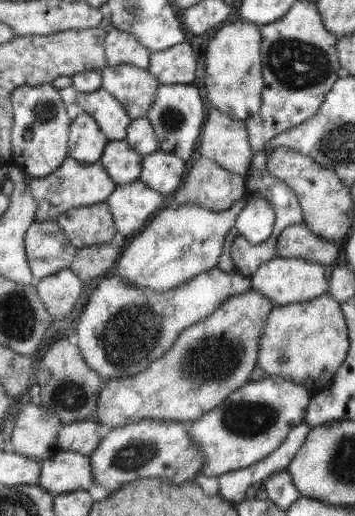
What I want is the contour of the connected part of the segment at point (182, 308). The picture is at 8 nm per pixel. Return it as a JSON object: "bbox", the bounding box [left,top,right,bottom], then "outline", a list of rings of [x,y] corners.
{"bbox":[71,267,252,382],"outline":[[[218,267],[195,275],[189,284],[184,284],[177,290],[165,293],[133,288],[124,283],[121,275],[105,276],[104,279],[101,279],[95,291],[91,293],[89,301],[83,309],[83,315],[79,319],[77,329],[71,331],[72,339],[79,347],[83,361],[98,373],[103,382],[111,378],[137,374],[153,363],[153,360],[159,359],[165,354],[184,329],[204,320],[215,309],[227,302],[230,299],[229,297],[239,295],[239,293],[247,293],[249,289],[252,289],[250,276],[241,275],[234,269],[231,272],[225,272]]]}

